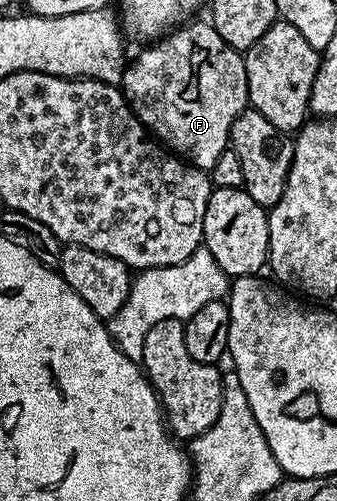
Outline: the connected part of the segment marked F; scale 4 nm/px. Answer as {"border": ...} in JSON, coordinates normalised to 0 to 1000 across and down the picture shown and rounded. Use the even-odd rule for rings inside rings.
{"border":[[[561,42],[496,72],[424,94],[427,102],[368,134],[362,186],[404,226],[404,238],[507,305],[555,319],[591,339],[626,341],[635,319],[680,297],[682,255],[739,210],[730,136],[715,102],[697,100],[647,72],[626,42]]]}

